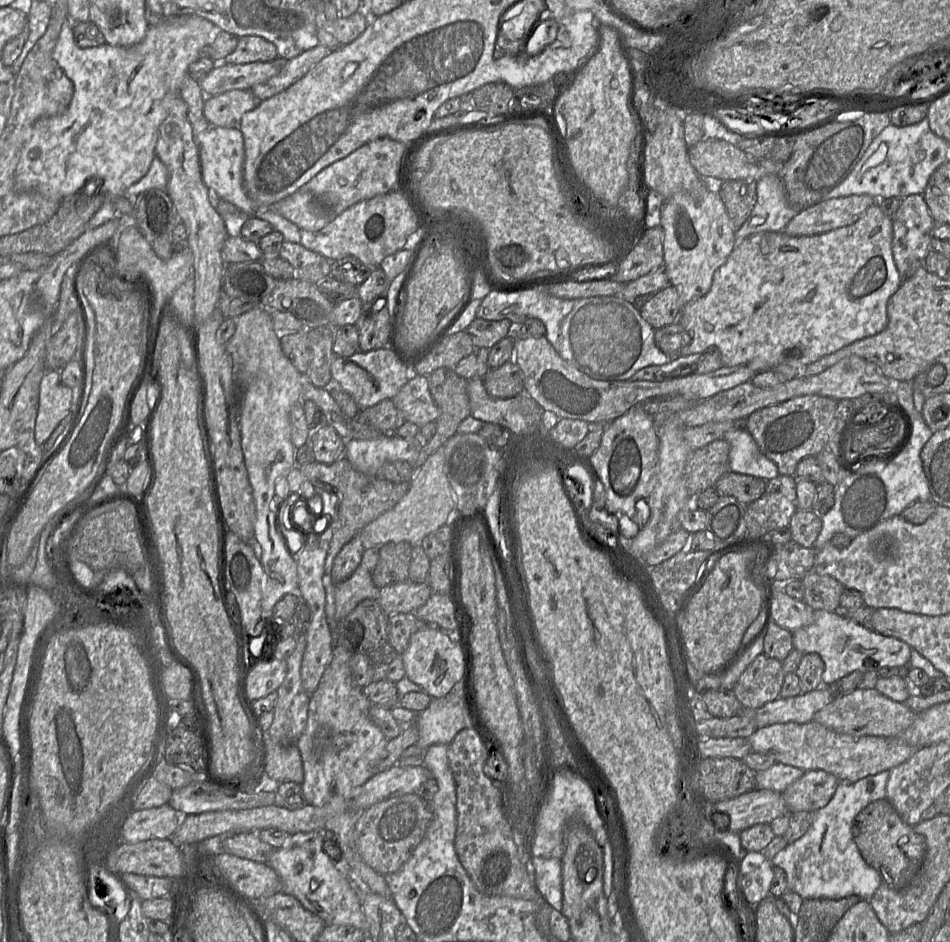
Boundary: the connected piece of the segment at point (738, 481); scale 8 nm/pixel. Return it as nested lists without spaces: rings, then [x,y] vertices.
[[[734,473],[724,474],[715,484],[721,496],[731,496],[748,505],[759,499],[765,492],[767,481],[758,477]]]

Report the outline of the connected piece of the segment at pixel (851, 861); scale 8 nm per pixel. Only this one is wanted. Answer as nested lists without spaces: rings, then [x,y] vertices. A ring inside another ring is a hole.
[[[883,771],[855,782],[840,781],[828,804],[816,811],[815,818],[807,832],[774,856],[771,862],[773,866],[780,867],[785,871],[788,890],[796,892],[803,899],[840,899],[850,895],[857,895],[862,900],[872,898],[882,881],[878,872],[865,862],[854,842],[852,824],[855,817],[870,803],[886,799],[886,785],[889,774],[890,771]]]

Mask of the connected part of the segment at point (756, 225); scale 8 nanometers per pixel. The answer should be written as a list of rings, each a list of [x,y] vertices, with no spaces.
[[[766,175],[756,181],[757,200],[743,225],[736,230],[735,238],[743,240],[753,234],[783,231],[800,210],[791,205],[778,175]]]

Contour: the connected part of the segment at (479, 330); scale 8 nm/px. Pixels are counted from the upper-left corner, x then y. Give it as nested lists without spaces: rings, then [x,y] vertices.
[[[476,317],[466,331],[471,335],[476,348],[490,349],[514,331],[514,324],[508,319],[494,321]]]

